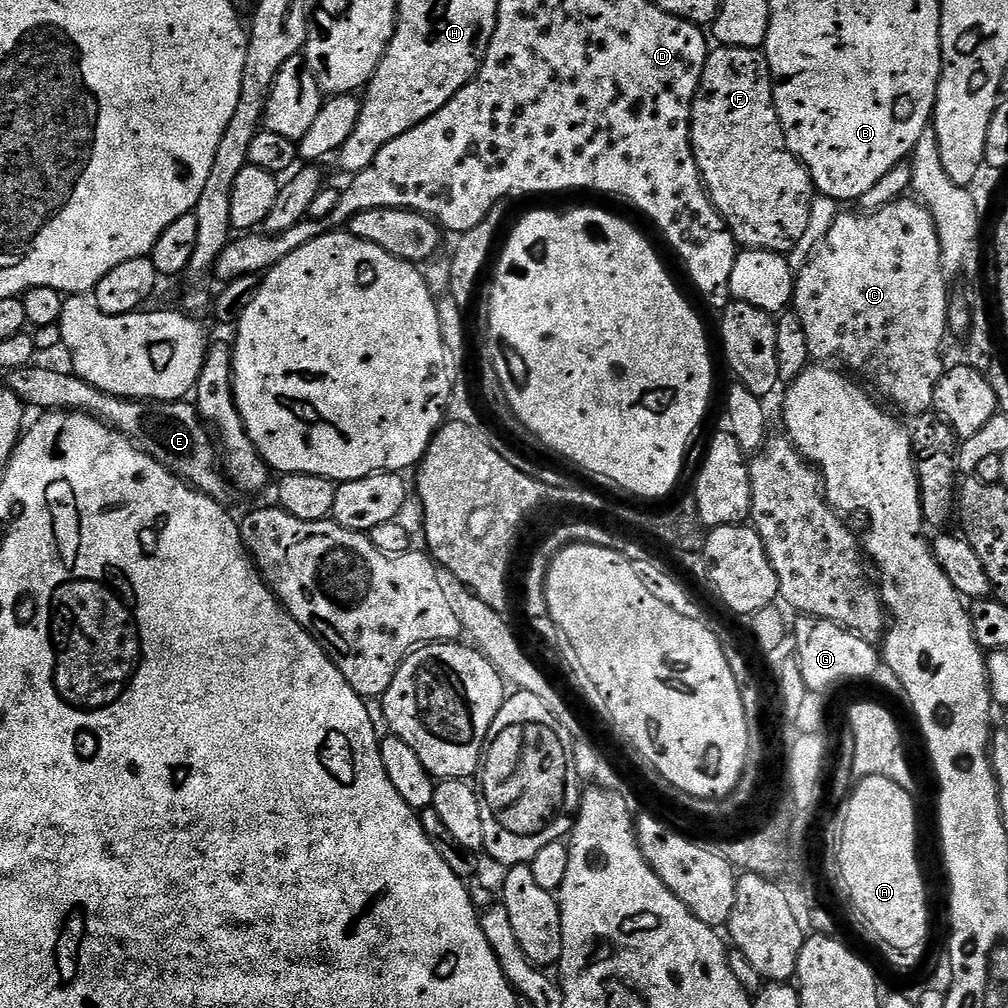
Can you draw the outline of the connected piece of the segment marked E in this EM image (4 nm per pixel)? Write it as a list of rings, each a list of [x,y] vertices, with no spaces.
[[[29,366],[26,368],[16,368],[7,373],[6,384],[11,388],[15,396],[19,396],[25,405],[32,404],[39,410],[79,410],[86,412],[90,416],[103,420],[105,424],[119,430],[123,436],[127,436],[136,447],[142,449],[147,456],[153,456],[162,466],[169,468],[177,478],[183,480],[185,484],[204,492],[215,500],[223,501],[224,484],[226,488],[226,477],[218,463],[218,448],[210,435],[209,429],[200,418],[196,410],[195,403],[177,402],[177,403],[153,403],[147,400],[129,400],[120,399],[116,396],[110,396],[102,390],[87,384],[84,380],[73,375],[71,371],[59,372],[56,368],[36,368]]]

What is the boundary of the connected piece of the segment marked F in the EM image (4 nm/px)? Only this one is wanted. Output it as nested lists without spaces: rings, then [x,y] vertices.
[[[716,46],[708,53],[708,61],[704,67],[704,73],[700,79],[700,85],[696,96],[692,99],[692,153],[696,159],[696,165],[700,176],[704,180],[704,188],[708,197],[712,199],[712,205],[722,214],[726,226],[732,232],[737,245],[741,249],[753,248],[754,250],[770,250],[771,252],[789,253],[792,248],[804,243],[804,235],[807,234],[807,227],[810,221],[811,202],[814,197],[814,185],[812,176],[808,169],[800,163],[797,156],[788,148],[784,137],[784,131],[780,125],[780,119],[776,113],[776,103],[772,97],[772,71],[768,68],[768,60],[764,57],[763,51],[759,48],[725,48]]]

